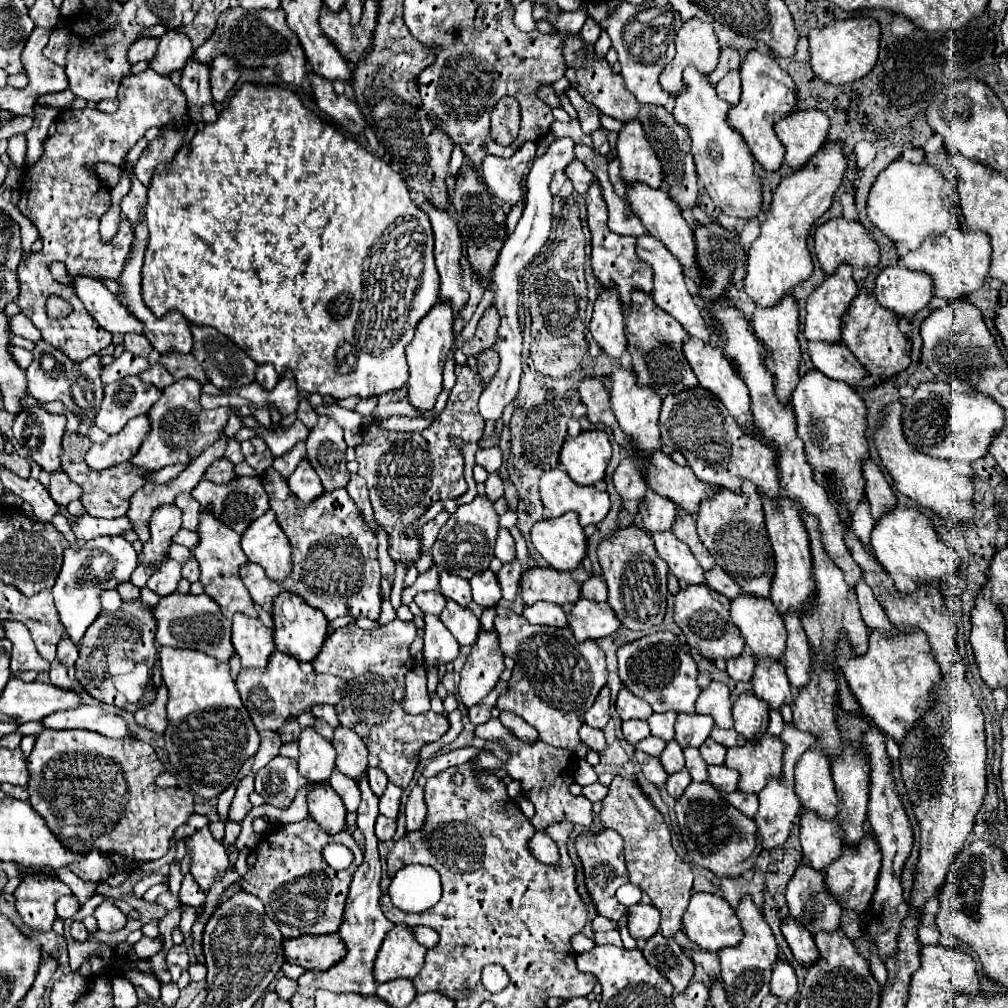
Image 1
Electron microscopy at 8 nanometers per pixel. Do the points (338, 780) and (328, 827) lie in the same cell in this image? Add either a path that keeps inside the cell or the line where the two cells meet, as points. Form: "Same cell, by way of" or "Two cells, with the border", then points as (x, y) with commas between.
Two cells, with the border (327, 783), (341, 797), (348, 813)

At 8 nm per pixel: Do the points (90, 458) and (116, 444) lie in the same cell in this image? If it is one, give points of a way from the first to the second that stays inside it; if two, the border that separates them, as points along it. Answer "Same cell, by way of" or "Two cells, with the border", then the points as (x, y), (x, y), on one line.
Same cell, by way of (103, 455)

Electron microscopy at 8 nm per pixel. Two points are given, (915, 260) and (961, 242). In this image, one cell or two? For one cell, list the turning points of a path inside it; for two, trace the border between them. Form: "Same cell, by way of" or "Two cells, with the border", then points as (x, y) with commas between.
Same cell, by way of (939, 256)

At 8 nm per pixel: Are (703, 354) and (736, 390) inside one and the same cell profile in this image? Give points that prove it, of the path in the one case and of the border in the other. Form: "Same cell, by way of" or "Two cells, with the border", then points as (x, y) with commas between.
Same cell, by way of (715, 372)

